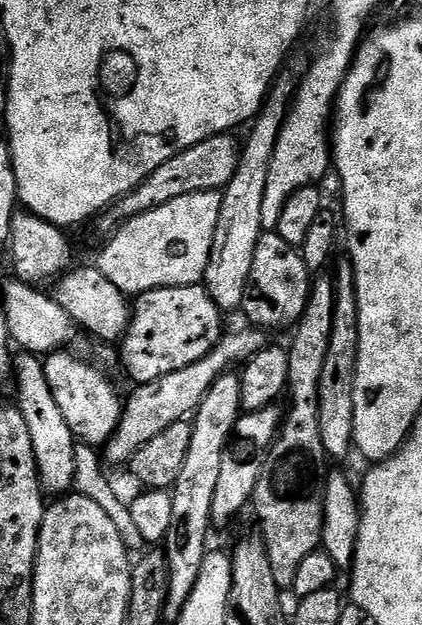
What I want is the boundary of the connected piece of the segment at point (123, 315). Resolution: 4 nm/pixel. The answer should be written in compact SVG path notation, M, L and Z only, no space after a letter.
M97 265L90 267L71 266L65 275L61 276L53 284L52 298L58 302L60 309L72 317L72 321L79 328L91 331L98 339L106 343L117 344L130 327L130 316L132 314L131 300L104 273L100 273Z

